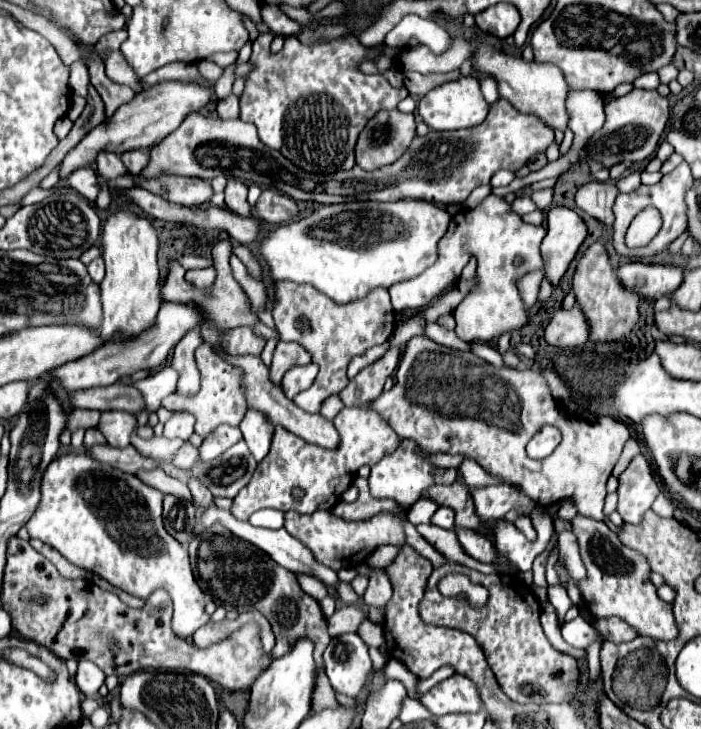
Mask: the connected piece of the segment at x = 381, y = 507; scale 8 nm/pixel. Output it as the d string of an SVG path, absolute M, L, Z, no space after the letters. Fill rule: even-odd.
M358 477L354 481L354 485L358 487L358 499L354 503L338 503L332 511L340 517L346 517L348 521L362 521L362 519L370 519L374 513L380 511L388 511L388 509L396 509L394 501L390 499L374 499L368 491L368 483L364 477Z

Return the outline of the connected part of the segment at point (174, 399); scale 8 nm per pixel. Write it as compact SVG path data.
M202 343L196 349L196 365L200 371L200 381L202 381L200 391L194 397L168 395L162 401L162 407L186 409L188 413L192 413L196 417L196 433L200 433L202 437L210 435L218 425L238 427L238 423L242 421L246 407L248 407L248 403L244 401L244 389L240 389L240 369L236 369L234 365L228 365L228 361L224 361L220 355L216 355L208 343Z

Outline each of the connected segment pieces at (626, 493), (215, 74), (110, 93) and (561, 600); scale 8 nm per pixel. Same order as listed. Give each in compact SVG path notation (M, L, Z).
M636 455L618 485L618 513L626 523L638 523L660 493L660 485L644 455Z
M202 60L196 63L198 71L210 81L217 81L223 74L223 69L216 65L216 63Z
M88 57L84 59L86 65L88 65L88 71L90 71L90 81L92 85L96 87L96 91L100 93L102 101L106 103L106 115L112 117L112 113L134 99L134 91L128 87L128 85L120 85L120 83L114 83L112 79L108 79L108 75L104 73L104 63L98 59L98 57Z
M548 587L548 597L550 597L552 607L556 609L556 615L558 615L560 619L564 619L566 611L572 607L572 601L570 601L568 593L566 593L562 587Z

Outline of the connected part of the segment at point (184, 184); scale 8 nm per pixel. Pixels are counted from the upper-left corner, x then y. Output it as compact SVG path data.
M134 175L134 185L140 185L142 189L150 189L150 193L158 193L160 197L180 203L186 207L202 205L210 201L212 187L204 179L196 177L156 177L156 179L144 179L142 175Z

